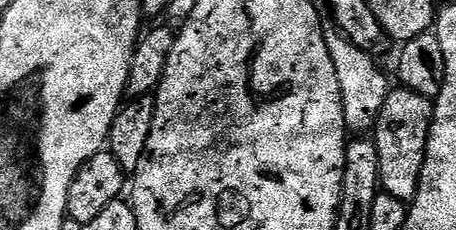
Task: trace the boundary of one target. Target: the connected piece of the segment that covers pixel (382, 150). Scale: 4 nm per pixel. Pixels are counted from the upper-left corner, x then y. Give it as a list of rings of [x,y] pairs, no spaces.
[[[402,87],[392,88],[388,92],[385,107],[381,107],[381,115],[373,130],[382,192],[394,195],[397,199],[408,203],[414,200],[416,191],[419,189],[420,171],[424,167],[432,116],[432,98],[417,95],[417,91],[409,91]]]

